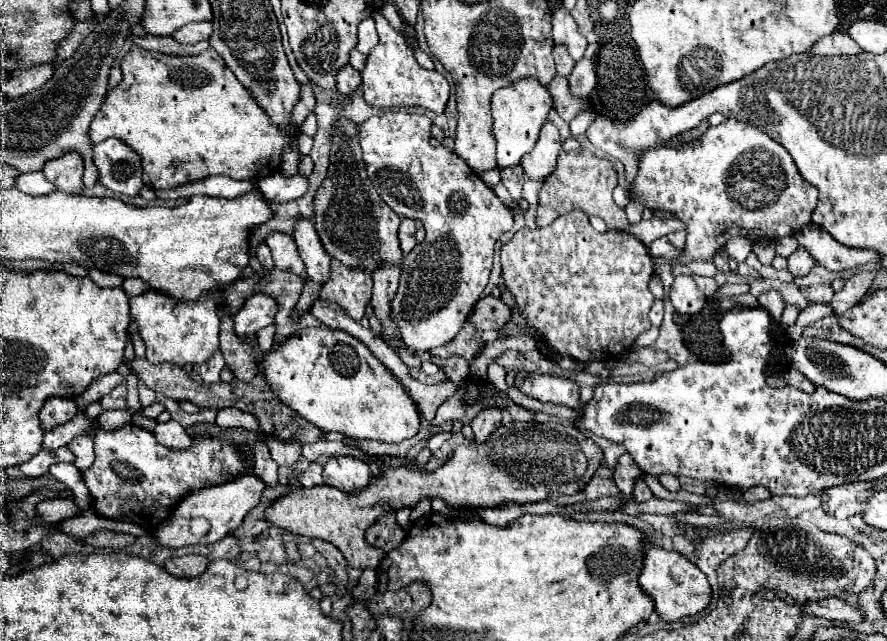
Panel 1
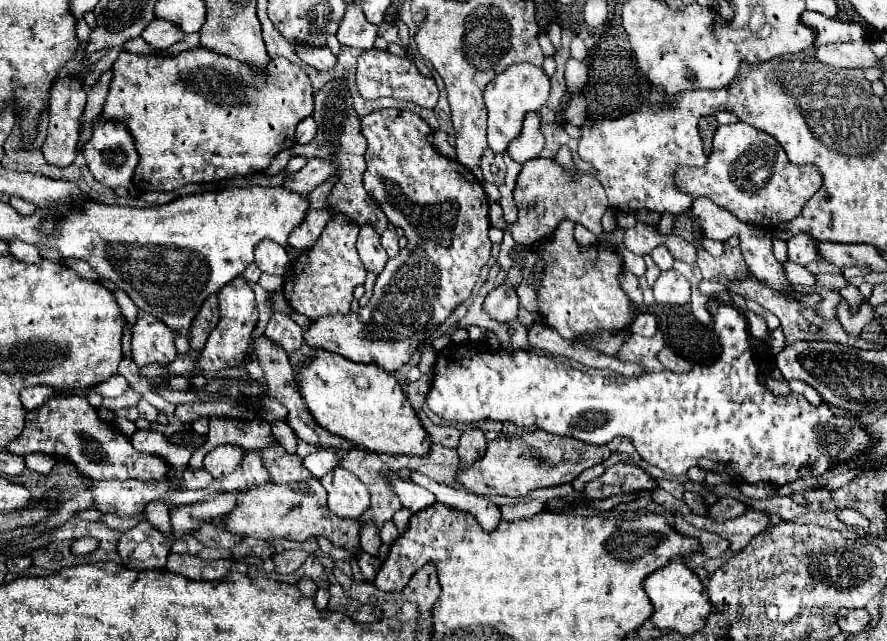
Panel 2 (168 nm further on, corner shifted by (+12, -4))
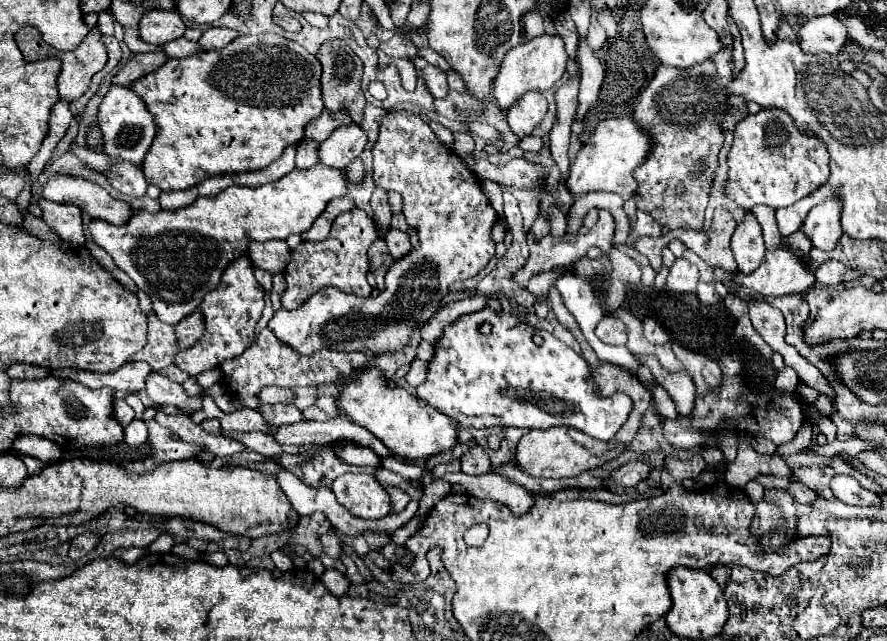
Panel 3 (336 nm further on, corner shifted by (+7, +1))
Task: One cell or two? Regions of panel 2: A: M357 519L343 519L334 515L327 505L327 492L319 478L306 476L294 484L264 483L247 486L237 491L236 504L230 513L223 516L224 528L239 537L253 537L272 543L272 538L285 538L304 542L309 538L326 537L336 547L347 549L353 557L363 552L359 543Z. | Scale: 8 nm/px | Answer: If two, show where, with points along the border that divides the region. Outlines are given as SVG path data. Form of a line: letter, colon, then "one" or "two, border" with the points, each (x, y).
A: one

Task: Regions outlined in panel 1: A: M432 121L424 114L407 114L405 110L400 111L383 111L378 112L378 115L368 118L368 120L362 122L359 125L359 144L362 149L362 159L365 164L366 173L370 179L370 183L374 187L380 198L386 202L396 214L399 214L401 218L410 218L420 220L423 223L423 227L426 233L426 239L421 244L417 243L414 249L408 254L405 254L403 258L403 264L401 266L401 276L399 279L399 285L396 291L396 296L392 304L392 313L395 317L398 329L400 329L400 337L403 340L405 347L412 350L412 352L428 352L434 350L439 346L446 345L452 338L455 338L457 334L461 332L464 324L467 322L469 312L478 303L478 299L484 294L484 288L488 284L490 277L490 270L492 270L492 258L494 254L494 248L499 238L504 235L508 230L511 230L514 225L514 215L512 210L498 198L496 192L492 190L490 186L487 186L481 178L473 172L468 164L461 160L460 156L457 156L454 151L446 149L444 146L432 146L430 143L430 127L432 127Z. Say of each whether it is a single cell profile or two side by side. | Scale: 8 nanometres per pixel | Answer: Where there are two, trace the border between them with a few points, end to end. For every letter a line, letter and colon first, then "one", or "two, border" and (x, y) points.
A: one

